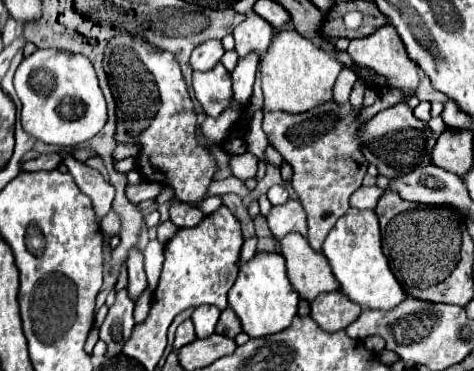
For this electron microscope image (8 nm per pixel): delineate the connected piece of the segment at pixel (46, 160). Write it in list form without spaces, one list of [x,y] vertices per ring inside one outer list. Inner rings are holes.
[[[41,154],[39,158],[25,162],[21,168],[23,170],[51,170],[51,168],[57,168],[61,162],[63,162],[61,154]]]

